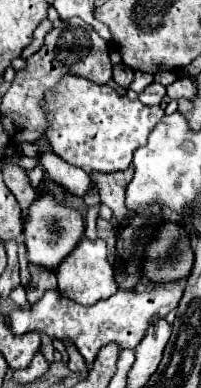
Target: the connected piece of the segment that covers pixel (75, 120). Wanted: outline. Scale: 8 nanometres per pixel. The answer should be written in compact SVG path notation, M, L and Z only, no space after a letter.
M65 76L57 88L53 88L47 94L47 122L49 128L45 132L49 144L53 146L55 154L59 154L65 162L83 168L87 174L95 172L115 172L115 170L125 170L129 168L133 160L133 152L143 146L155 128L155 124L163 118L163 108L161 106L147 106L141 104L139 100L131 102L127 96L119 96L111 86L97 86L85 78L79 76Z

